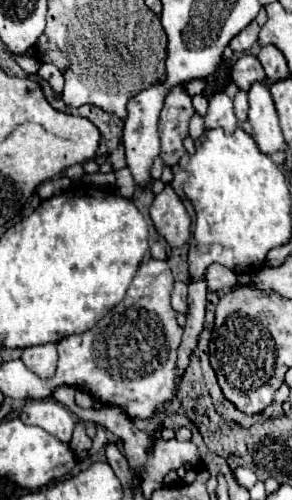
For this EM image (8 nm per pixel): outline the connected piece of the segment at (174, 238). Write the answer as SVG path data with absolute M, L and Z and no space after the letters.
M169 184L155 196L151 204L151 220L157 234L165 238L171 248L181 248L191 236L191 218Z

